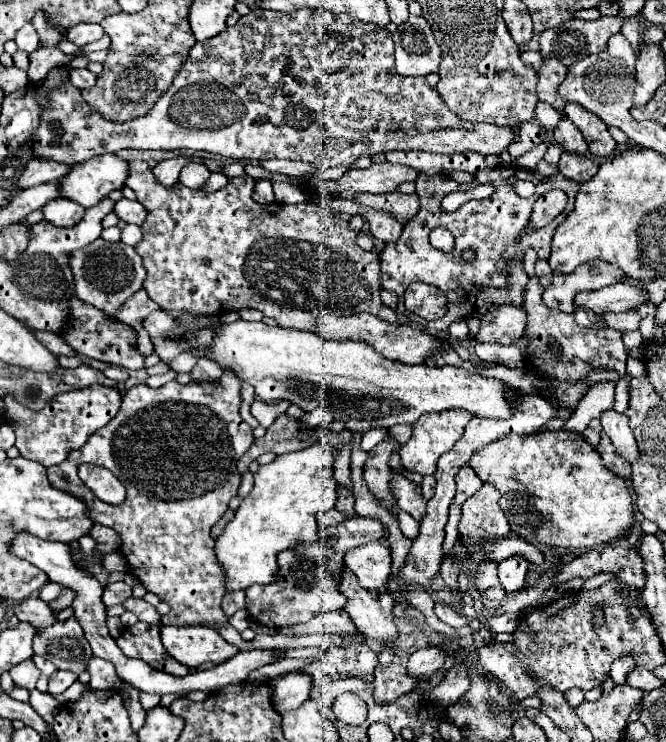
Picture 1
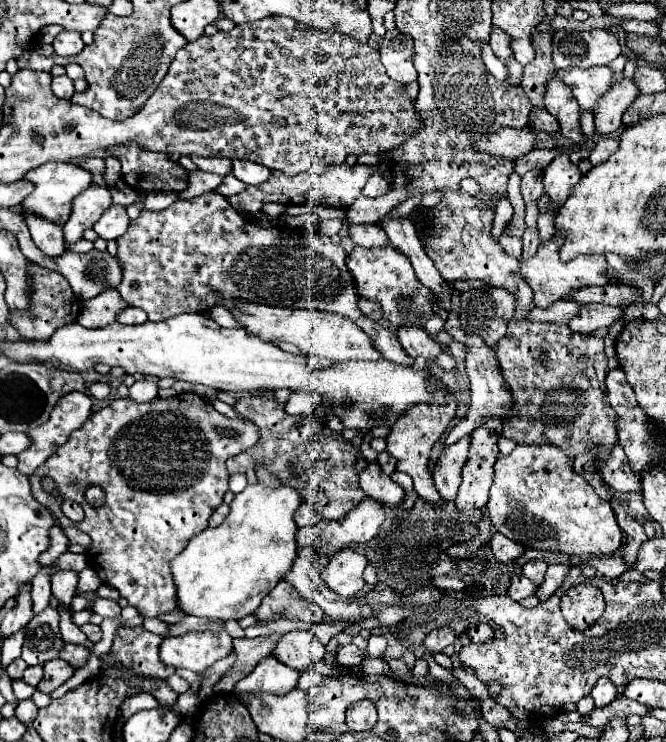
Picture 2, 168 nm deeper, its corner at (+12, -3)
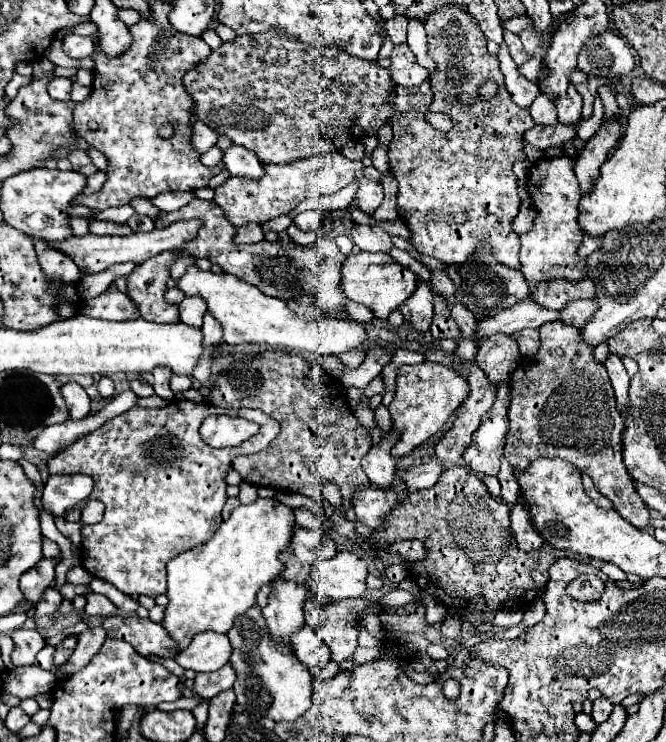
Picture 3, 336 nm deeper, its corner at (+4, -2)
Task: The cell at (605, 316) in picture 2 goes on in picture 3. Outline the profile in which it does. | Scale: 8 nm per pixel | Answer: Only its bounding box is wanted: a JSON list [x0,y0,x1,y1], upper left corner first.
[560,301,598,329]

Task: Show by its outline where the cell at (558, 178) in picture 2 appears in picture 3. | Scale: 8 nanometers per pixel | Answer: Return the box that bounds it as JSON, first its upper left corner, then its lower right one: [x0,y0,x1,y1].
[520,157,586,291]

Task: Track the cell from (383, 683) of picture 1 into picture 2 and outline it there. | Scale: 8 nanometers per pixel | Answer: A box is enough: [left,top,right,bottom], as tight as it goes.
[334,642,364,668]

